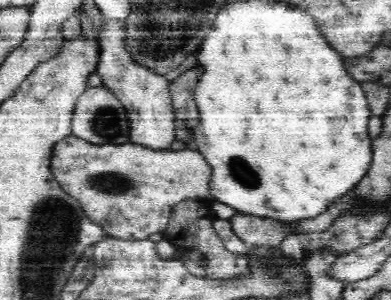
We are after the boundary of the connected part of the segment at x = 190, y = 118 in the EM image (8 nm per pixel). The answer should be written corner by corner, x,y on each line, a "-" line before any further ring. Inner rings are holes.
201,65
191,68
185,71
181,75
178,75
177,79
174,79
169,83
169,91
171,92
173,102
173,113
175,114
175,127
179,124
181,126
189,126
189,129
195,131
200,125
199,110
197,110
197,104
195,103
194,91
199,83
201,76
204,75
204,68

